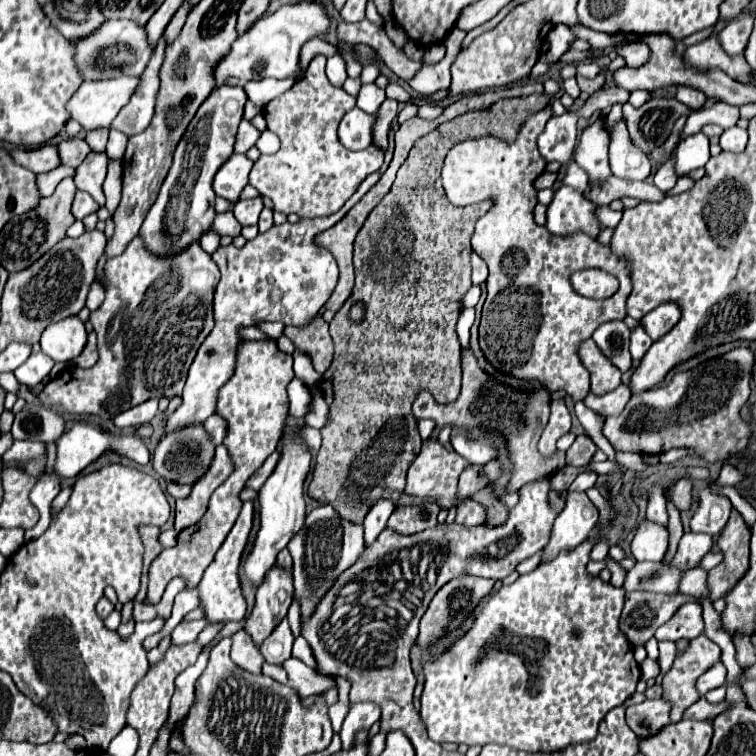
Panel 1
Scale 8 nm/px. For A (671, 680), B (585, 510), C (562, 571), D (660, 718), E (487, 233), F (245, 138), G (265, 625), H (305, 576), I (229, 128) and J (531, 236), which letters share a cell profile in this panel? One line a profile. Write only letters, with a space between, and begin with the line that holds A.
A
B
C
D
E J
F
G
H
I

